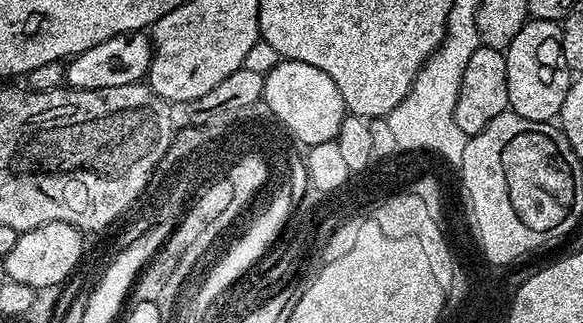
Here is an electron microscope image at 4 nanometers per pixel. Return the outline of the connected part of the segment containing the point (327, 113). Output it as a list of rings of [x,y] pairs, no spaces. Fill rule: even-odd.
[[[302,61],[281,62],[265,74],[265,95],[263,101],[271,112],[286,125],[294,141],[308,147],[337,140],[337,132],[347,115],[343,95],[335,87],[335,79],[319,67]]]

